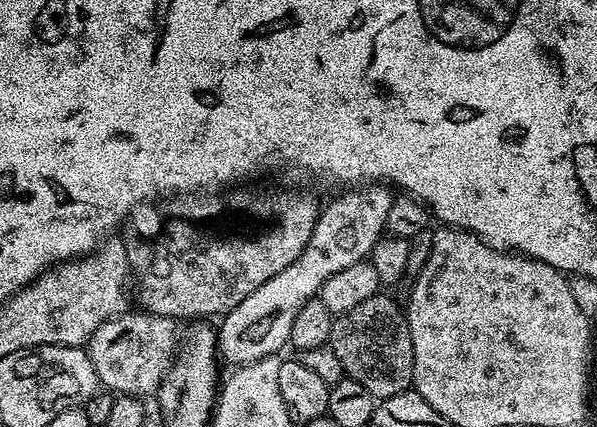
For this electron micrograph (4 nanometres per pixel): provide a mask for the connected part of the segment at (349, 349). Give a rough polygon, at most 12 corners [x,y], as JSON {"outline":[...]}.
{"outline":[[388,293],[334,317],[329,347],[374,400],[413,386],[404,309]]}

